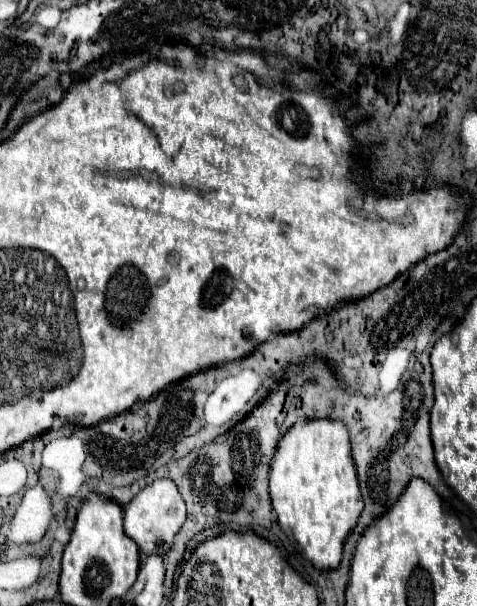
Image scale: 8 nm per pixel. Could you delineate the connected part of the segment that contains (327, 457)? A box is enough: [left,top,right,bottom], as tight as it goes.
[270,419,364,569]

